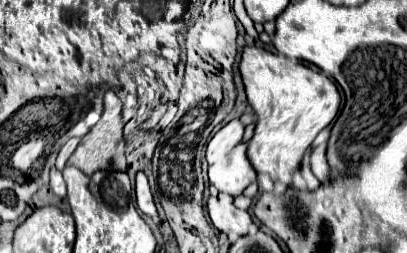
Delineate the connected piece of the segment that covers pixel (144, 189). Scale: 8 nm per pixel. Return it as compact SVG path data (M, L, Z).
M144 172L136 174L136 200L138 200L138 208L146 216L150 216L154 222L158 222L158 210L156 210L152 190L150 190L150 184L148 184L148 178Z

